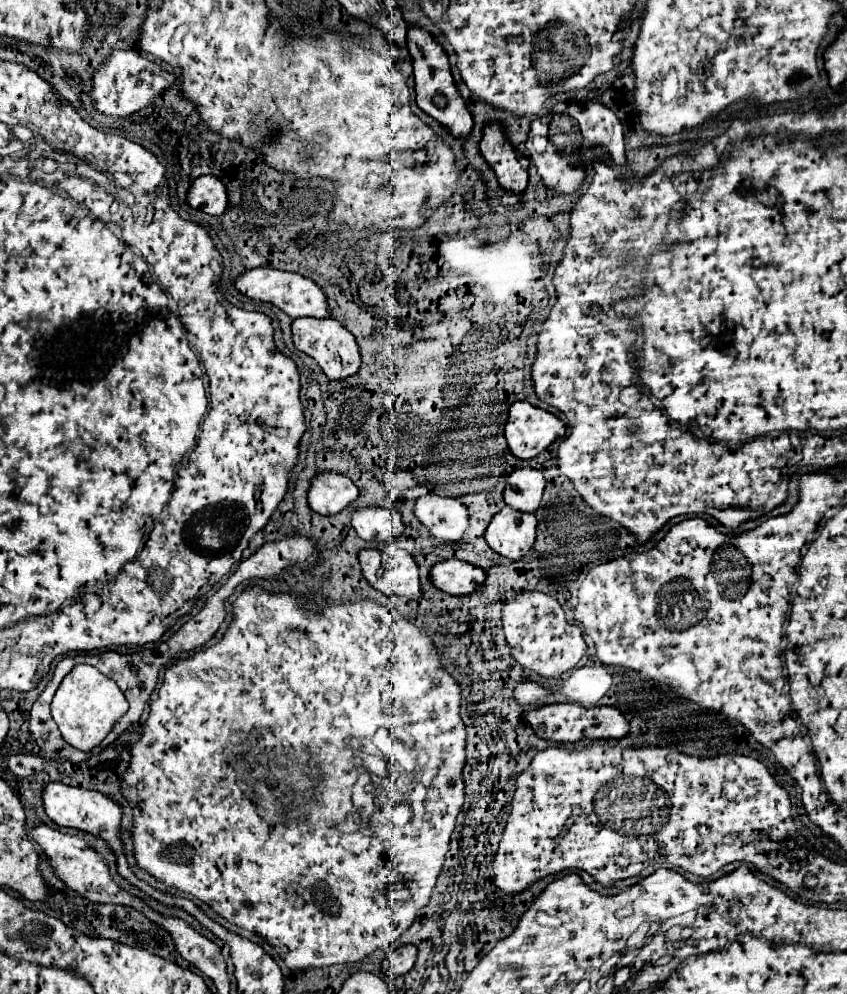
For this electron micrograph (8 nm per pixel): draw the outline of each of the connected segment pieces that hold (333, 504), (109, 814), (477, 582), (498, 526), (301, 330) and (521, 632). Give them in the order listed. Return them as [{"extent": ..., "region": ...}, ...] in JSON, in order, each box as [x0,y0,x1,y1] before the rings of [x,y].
[{"extent":[308,472,358,516],"region":[[[322,472],[310,480],[308,506],[324,516],[338,514],[358,498],[358,488],[352,480],[338,472]]]},{"extent":[42,782,144,892],"region":[[[48,782],[42,790],[42,806],[44,806],[44,812],[48,814],[48,818],[58,824],[58,826],[68,826],[68,828],[76,828],[80,832],[88,832],[92,836],[98,836],[102,838],[110,850],[114,852],[116,856],[116,870],[118,874],[128,880],[132,886],[140,888],[144,892],[144,882],[138,880],[134,876],[134,872],[130,870],[128,862],[126,862],[126,856],[122,852],[122,842],[120,842],[120,820],[122,820],[122,808],[110,800],[108,796],[104,794],[98,794],[94,790],[84,790],[84,788],[72,788],[72,786],[66,786],[62,782]]]},{"extent":[430,558,486,596],"region":[[[450,558],[432,566],[430,580],[442,592],[448,592],[454,596],[466,596],[466,594],[472,594],[474,590],[480,590],[484,586],[486,576],[484,576],[484,570],[468,562]]]},{"extent":[484,506,538,560],"region":[[[504,506],[496,512],[484,532],[486,544],[506,556],[510,560],[518,560],[534,544],[538,520],[534,514],[520,514],[520,510],[512,510],[512,506]]]},{"extent":[292,318,362,380],"region":[[[296,318],[292,322],[292,342],[300,352],[312,356],[330,380],[344,380],[356,374],[362,364],[354,336],[332,318]]]},{"extent":[502,592,586,678],"region":[[[522,592],[512,602],[504,604],[502,624],[514,660],[544,678],[558,678],[572,670],[586,652],[580,628],[568,624],[558,600],[544,592]]]}]

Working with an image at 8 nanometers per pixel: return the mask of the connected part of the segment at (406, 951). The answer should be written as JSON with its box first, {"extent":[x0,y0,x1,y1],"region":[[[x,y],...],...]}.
{"extent":[382,944,416,978],"region":[[[406,944],[406,946],[400,946],[396,948],[384,962],[382,962],[382,972],[388,976],[388,978],[398,978],[406,972],[412,970],[416,962],[416,946],[412,944]]]}

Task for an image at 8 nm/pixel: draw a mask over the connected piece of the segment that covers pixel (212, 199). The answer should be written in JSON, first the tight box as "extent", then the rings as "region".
{"extent":[186,176,228,216],"region":[[[198,176],[186,194],[186,202],[210,216],[222,216],[228,206],[228,196],[224,184],[216,176]]]}

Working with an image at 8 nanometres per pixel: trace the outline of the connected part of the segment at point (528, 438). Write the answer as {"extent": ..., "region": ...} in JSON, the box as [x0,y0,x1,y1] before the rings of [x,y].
{"extent":[504,402,564,460],"region":[[[514,402],[508,410],[508,422],[504,426],[504,438],[508,442],[510,452],[520,460],[530,460],[544,452],[556,438],[564,436],[564,424],[550,412],[534,408],[528,402]]]}

